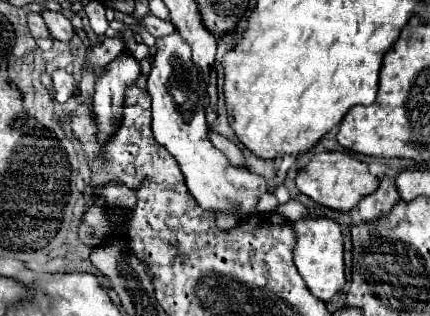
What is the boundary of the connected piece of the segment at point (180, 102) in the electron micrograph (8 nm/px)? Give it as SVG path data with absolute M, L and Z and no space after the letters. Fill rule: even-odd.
M179 33L157 39L157 53L147 79L153 103L153 135L171 155L175 155L187 189L203 209L215 213L255 213L255 205L267 193L267 181L245 169L233 167L227 157L209 141L209 125L205 121L205 91L199 87L199 71L191 63L191 49Z

